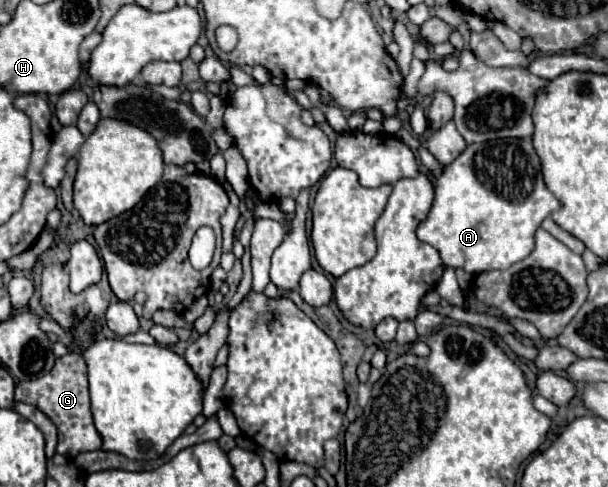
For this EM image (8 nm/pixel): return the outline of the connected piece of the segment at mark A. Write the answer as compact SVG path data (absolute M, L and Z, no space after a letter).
M496 138L496 140L490 140L490 142L480 142L480 144L468 144L464 148L464 152L460 152L460 156L444 168L442 176L438 176L434 180L434 188L436 188L436 198L434 198L434 204L426 216L426 220L422 220L416 228L416 236L422 240L422 242L428 242L430 246L434 246L438 252L440 252L440 258L444 262L444 266L448 268L462 268L464 272L468 274L480 274L480 272L486 272L486 270L506 270L510 268L514 262L526 258L532 250L534 250L534 232L536 228L540 226L540 222L544 218L548 218L554 210L560 208L560 202L554 198L554 194L546 188L544 180L542 180L542 172L540 172L540 160L534 152L534 146L532 146L532 140L530 138Z

